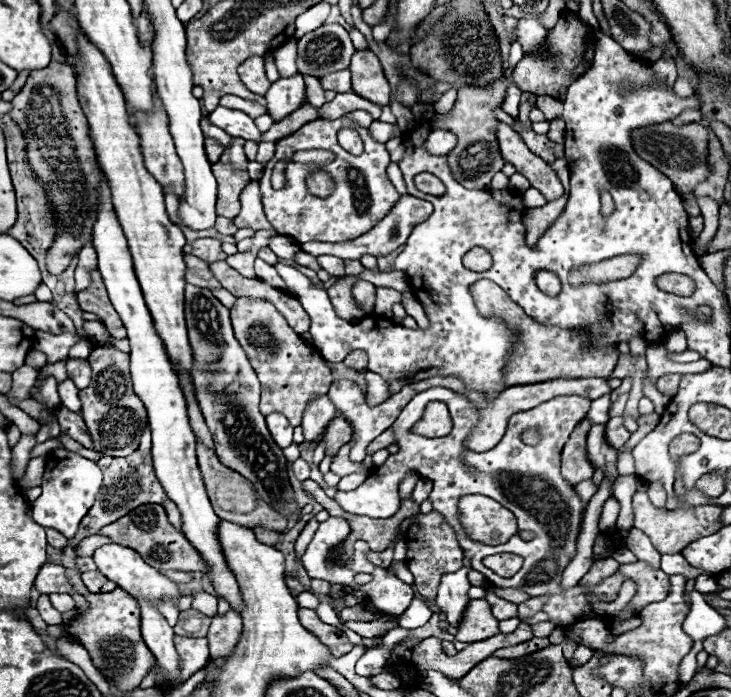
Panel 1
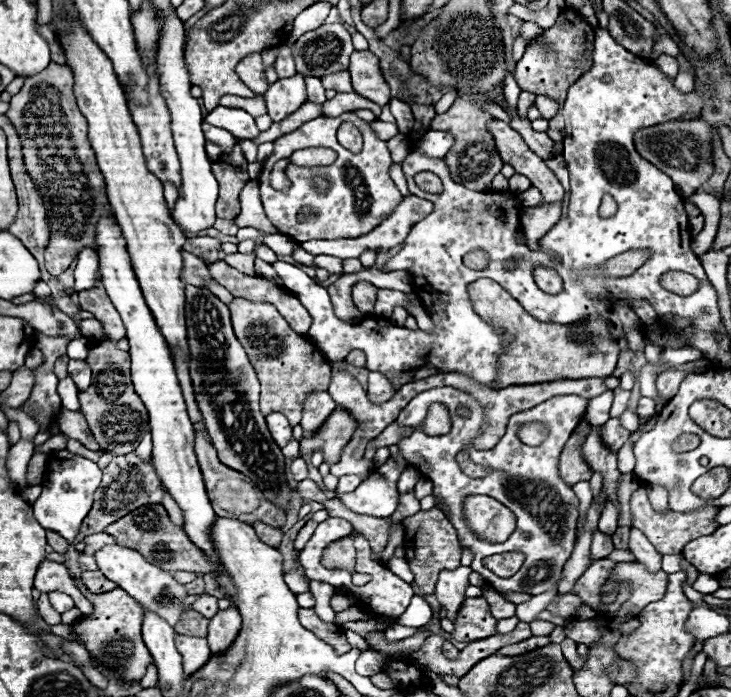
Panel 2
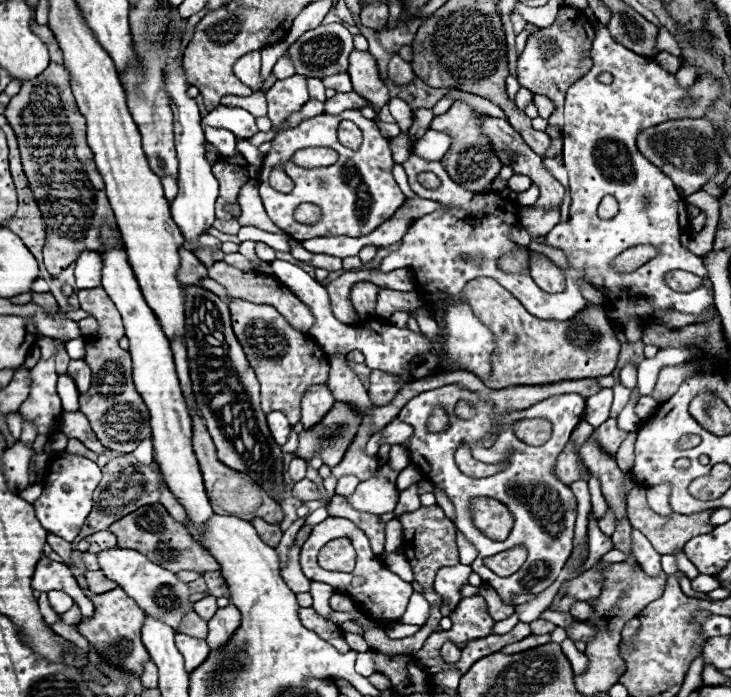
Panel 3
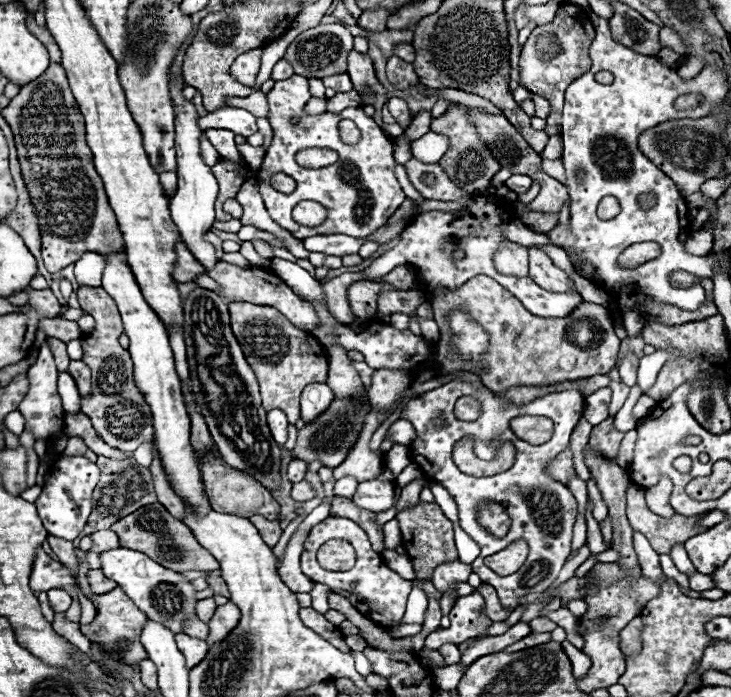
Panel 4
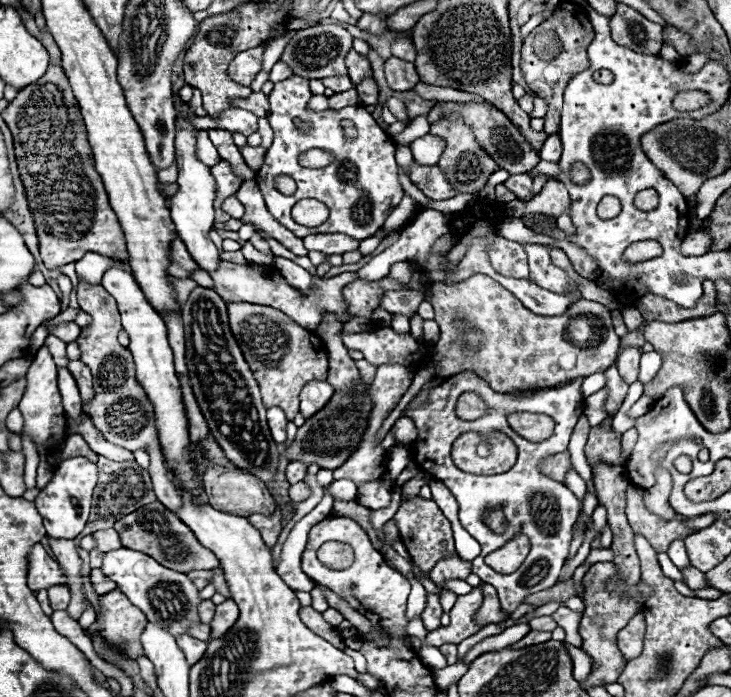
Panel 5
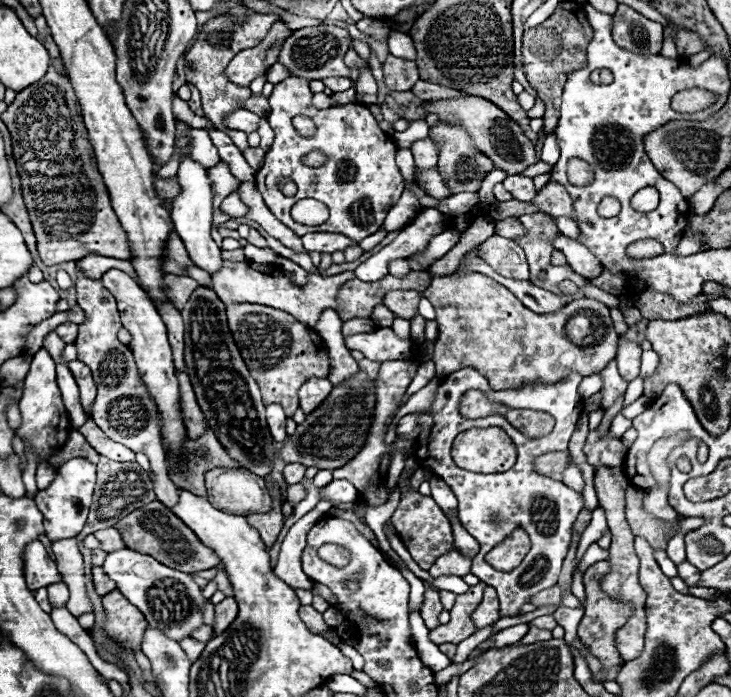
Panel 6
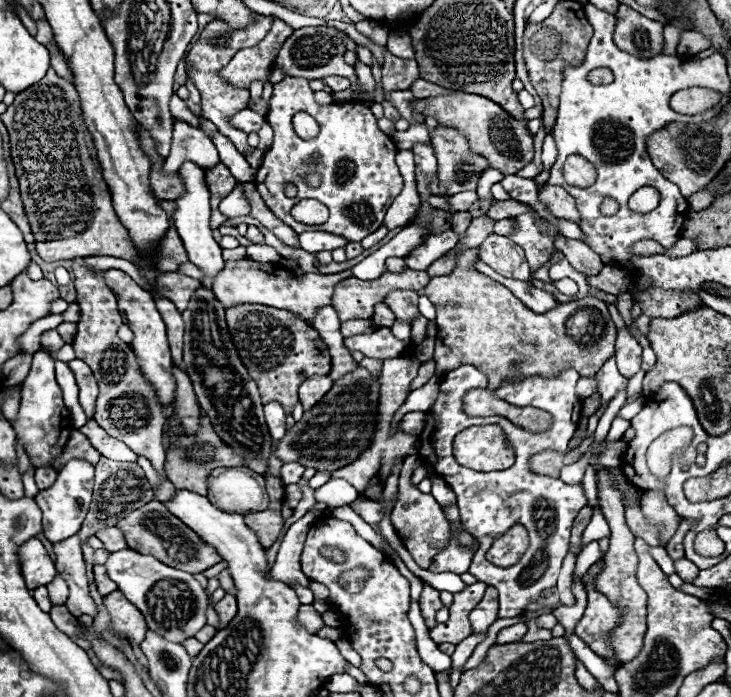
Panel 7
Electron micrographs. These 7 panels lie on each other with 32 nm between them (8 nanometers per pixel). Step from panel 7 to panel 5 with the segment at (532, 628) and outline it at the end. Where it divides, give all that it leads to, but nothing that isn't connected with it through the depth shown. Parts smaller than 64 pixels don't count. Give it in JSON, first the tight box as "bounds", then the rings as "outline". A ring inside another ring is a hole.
{"bounds":[509,630,552,649],"outline":[[[532,630],[532,632],[528,632],[522,640],[517,643],[509,646],[509,649],[520,649],[526,648],[526,646],[534,646],[534,644],[538,644],[538,642],[548,642],[552,638],[552,634],[550,632],[536,632],[536,630]]]}

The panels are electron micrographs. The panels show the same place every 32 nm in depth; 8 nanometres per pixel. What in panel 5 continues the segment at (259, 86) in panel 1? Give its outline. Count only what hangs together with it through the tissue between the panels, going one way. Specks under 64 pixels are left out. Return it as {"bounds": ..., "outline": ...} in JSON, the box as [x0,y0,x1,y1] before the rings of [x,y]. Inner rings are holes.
{"bounds":[228,42,266,86],"outline":[[[266,42],[262,46],[256,46],[256,48],[250,48],[246,52],[240,52],[230,68],[228,68],[228,74],[232,80],[236,80],[238,84],[242,86],[250,86],[252,80],[256,78],[256,74],[260,72],[262,68],[262,54],[264,54],[264,48],[266,48]]]}

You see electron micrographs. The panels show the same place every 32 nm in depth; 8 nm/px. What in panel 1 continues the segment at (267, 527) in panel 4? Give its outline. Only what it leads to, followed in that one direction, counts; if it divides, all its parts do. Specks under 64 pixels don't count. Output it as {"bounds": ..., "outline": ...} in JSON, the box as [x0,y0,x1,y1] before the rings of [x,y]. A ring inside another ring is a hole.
{"bounds":[254,528,282,546],"outline":[[[256,528],[254,532],[256,532],[258,540],[262,540],[262,544],[270,544],[270,546],[276,546],[280,542],[280,538],[282,538],[280,534],[276,534],[272,530],[264,530],[264,528]]]}

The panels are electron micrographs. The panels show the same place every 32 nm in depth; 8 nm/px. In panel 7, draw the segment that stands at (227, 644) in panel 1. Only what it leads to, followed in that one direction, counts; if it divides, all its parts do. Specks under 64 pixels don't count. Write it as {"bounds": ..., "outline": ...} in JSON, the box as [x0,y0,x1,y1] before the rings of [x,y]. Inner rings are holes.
{"bounds":[216,594,236,630],"outline":[[[226,594],[216,606],[216,612],[218,612],[218,626],[216,626],[216,630],[222,630],[234,616],[236,616],[236,598],[234,596],[230,596],[230,594]]]}

